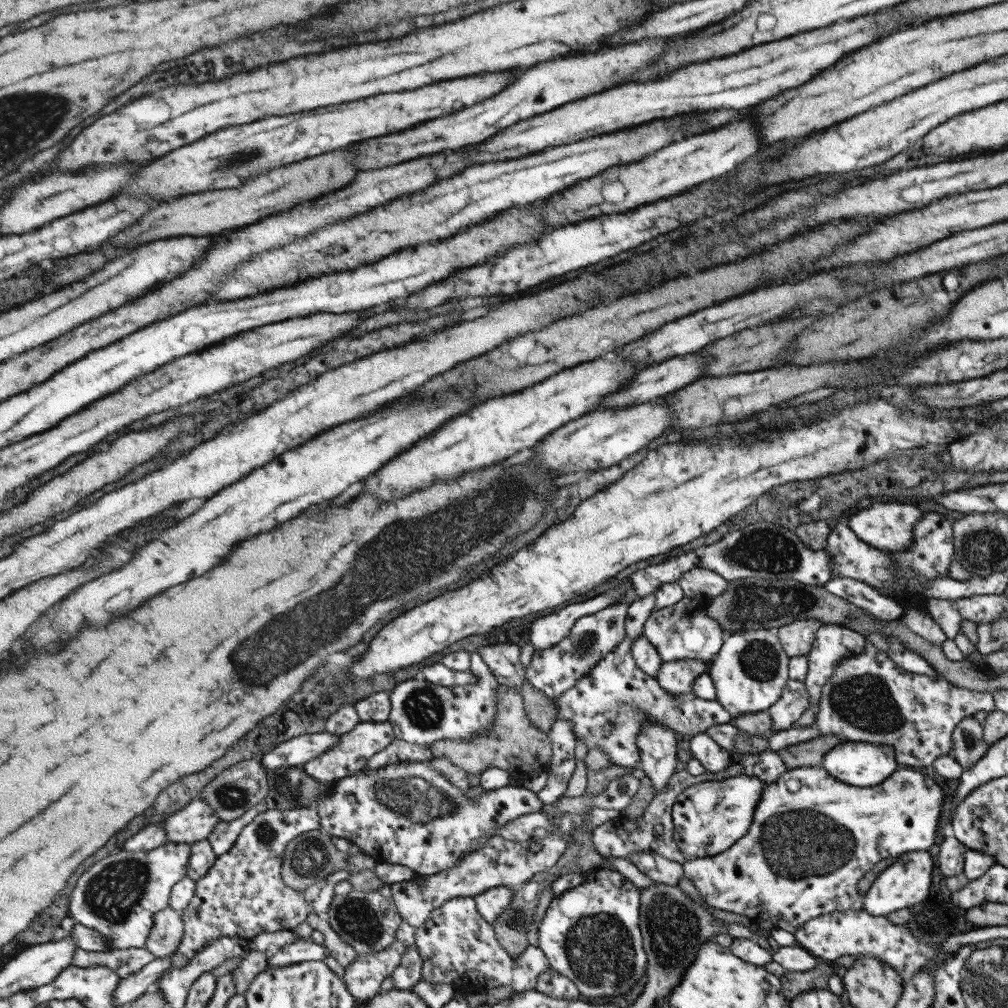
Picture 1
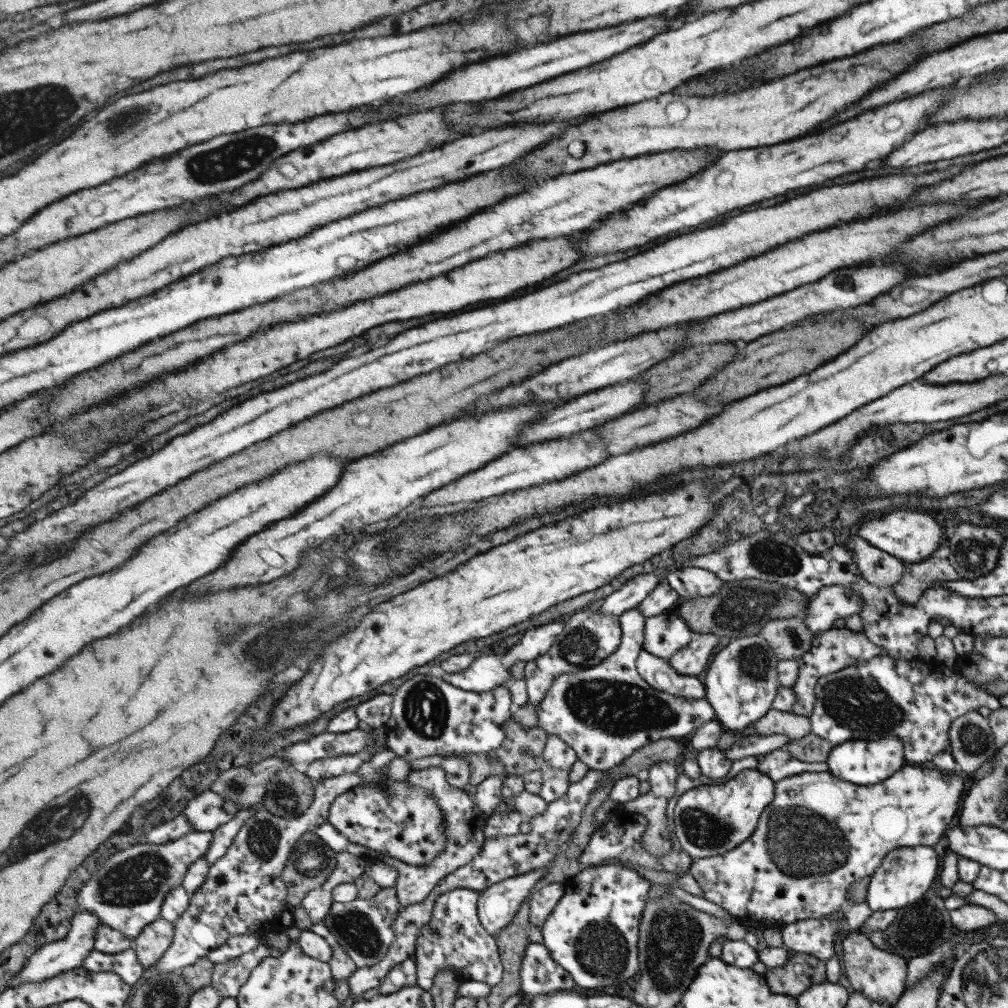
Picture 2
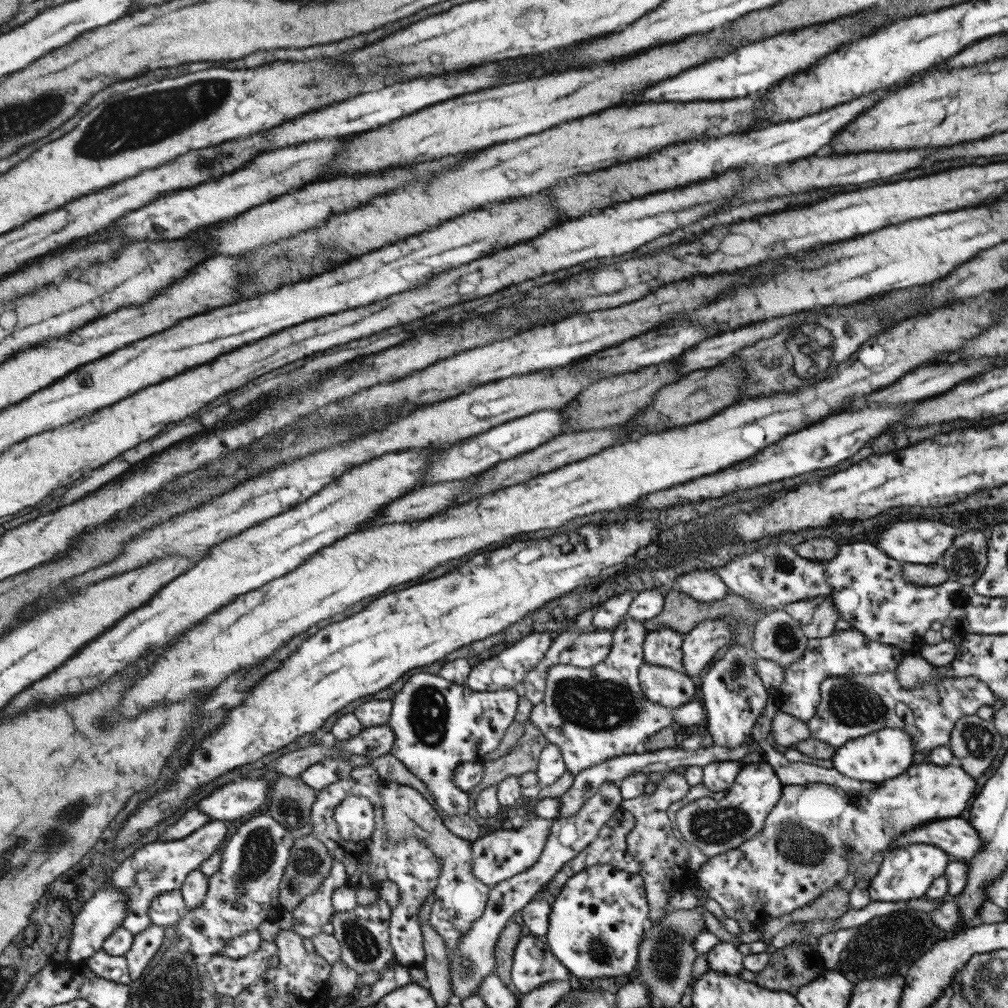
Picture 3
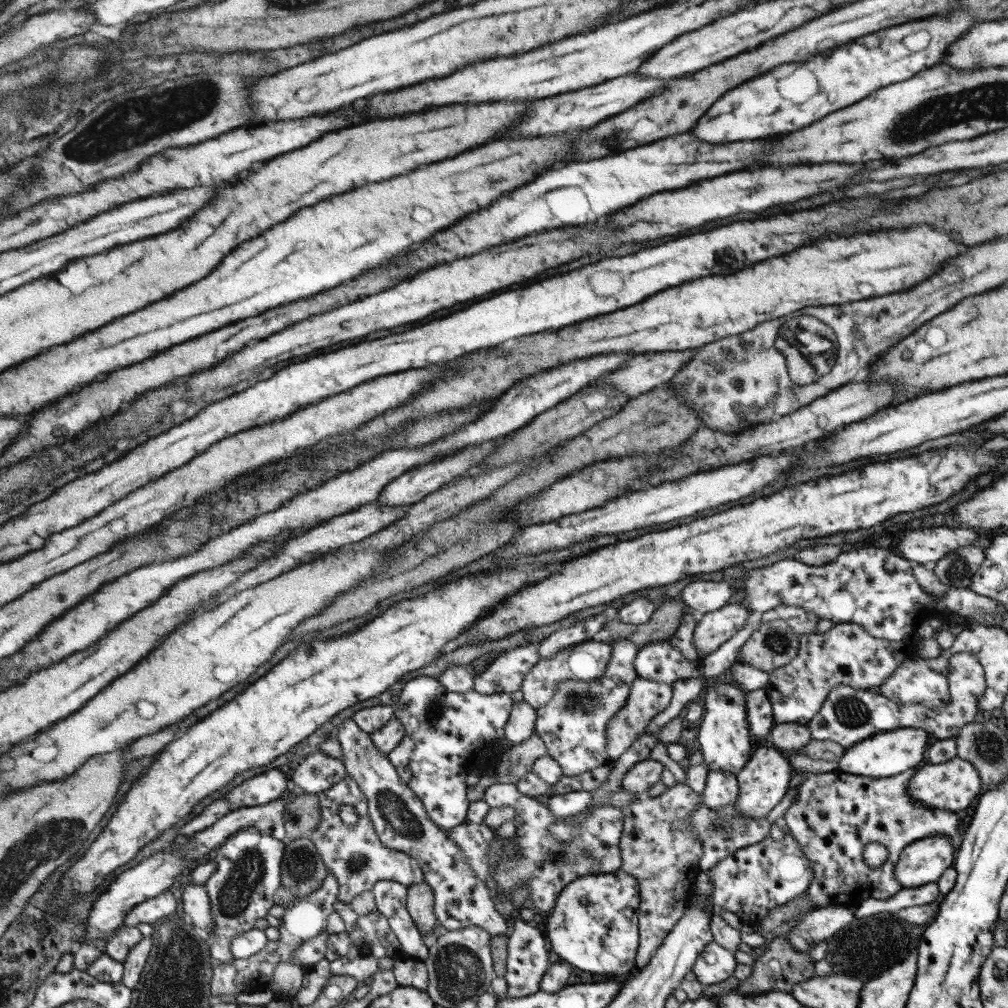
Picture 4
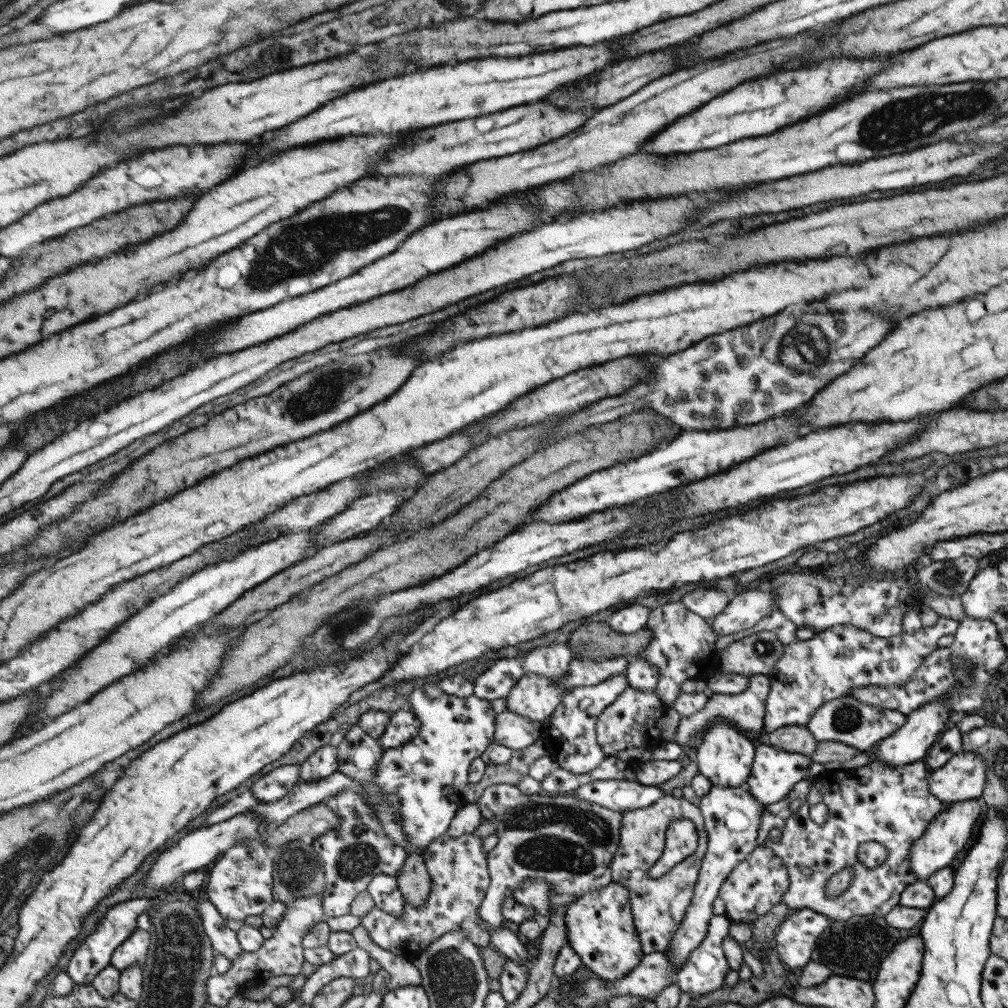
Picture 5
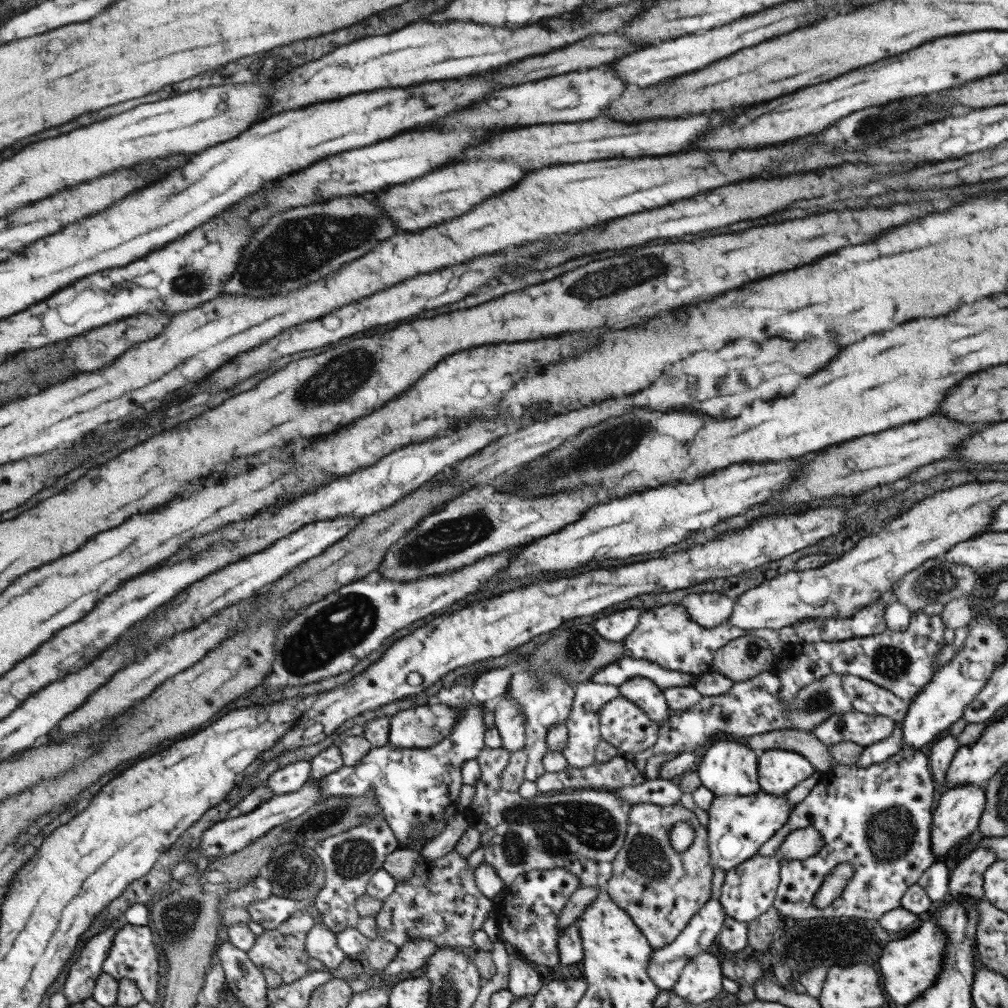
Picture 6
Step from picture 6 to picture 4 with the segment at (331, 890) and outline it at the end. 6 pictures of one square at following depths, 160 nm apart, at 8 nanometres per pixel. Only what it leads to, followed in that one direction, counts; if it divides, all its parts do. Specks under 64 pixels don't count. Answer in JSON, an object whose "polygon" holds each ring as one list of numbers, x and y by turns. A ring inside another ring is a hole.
{"polygon":[[348,774,338,783,330,790,318,794,323,810,322,821,315,830,309,833,328,870,337,877,340,888,338,900,353,904,358,894,372,890,375,883,383,879,396,880,405,888,424,882,419,864,413,858,381,842,372,818,369,816,367,797,354,778],[349,805,356,806,355,810,360,818,360,823,354,827,348,827,340,818,341,808]]}

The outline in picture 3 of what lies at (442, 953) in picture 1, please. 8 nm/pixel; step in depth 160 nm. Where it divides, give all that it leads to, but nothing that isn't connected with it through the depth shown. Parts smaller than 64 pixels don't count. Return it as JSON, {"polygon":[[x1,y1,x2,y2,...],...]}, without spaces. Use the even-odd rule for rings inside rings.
{"polygon":[[380,780,379,795,383,799,384,821,388,840,392,844,401,844,408,836,414,840,426,842,432,856,439,861,441,872,437,876,434,898,430,904,428,916,433,930,444,940,447,950,456,950,456,944,471,928,472,922,481,916,485,908,491,886,473,878,471,874,470,842,453,835,443,825,439,815,431,808,429,802,412,787,403,786,396,781]]}

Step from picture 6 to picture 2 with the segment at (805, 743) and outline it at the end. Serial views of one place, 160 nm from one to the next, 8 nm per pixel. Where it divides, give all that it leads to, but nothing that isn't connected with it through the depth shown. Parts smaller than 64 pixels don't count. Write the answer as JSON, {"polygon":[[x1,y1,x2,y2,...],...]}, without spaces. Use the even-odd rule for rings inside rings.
{"polygon":[[771,708,759,720,751,724,748,732,761,734,761,736,781,734,793,741,810,734,810,725,808,717]]}

